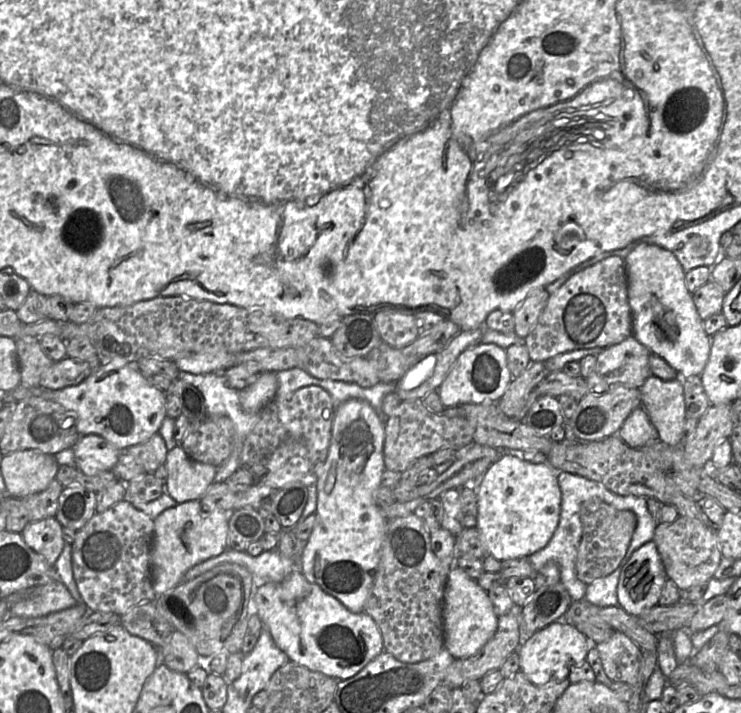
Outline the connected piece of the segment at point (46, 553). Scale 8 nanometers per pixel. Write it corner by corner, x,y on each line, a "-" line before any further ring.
49,517
28,523
21,535
32,550
42,555
46,562
53,566
65,545
62,528
55,517

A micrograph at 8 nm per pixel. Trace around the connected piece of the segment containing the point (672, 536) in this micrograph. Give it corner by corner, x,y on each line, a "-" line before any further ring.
679,516
672,523
659,523
654,532
656,544
667,579
675,582
681,592
708,583
717,570
722,555
716,531
703,522

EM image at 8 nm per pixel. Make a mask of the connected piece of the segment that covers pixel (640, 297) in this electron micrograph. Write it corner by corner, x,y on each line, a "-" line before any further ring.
641,243
625,258
627,272
628,301
632,313
632,335
639,343
647,347
652,354
666,360
685,378
700,375
708,361
711,347
711,336
703,328
703,321
695,307
692,294
685,283
686,272
675,255
654,244

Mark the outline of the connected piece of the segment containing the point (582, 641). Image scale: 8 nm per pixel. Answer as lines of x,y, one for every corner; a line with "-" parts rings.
564,620
537,630
517,650
520,671
536,686
548,686
568,678
571,670
586,660
591,645
586,636

